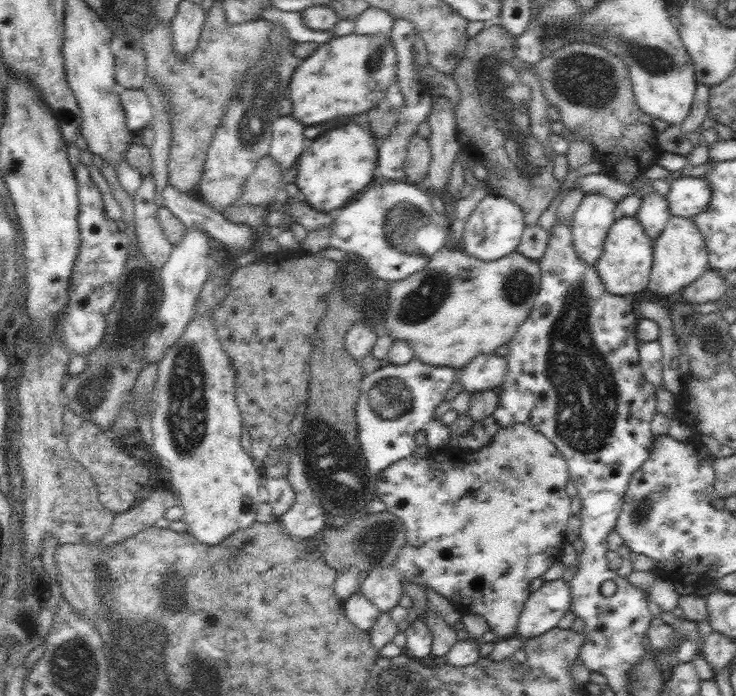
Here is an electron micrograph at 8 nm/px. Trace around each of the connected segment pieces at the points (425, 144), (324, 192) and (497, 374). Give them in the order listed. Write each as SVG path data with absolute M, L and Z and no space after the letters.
M414 135L407 148L407 157L405 162L405 180L408 183L420 184L425 180L427 170L431 161L431 148L429 139Z
M346 124L342 128L334 128L334 130L324 132L322 136L315 138L311 144L310 150L302 152L302 156L299 156L300 162L298 162L295 184L301 191L300 197L304 198L313 209L337 213L344 205L356 198L360 190L364 192L368 188L368 184L372 182L372 176L374 176L374 170L376 170L379 159L377 140L365 124L362 124L362 126Z
M479 354L464 368L457 370L456 380L462 386L462 391L473 395L502 385L506 371L507 360L503 356Z

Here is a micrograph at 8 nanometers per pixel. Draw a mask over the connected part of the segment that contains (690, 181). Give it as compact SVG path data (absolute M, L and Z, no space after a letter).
M683 176L670 183L667 194L672 216L694 218L706 210L711 199L711 188L705 177Z

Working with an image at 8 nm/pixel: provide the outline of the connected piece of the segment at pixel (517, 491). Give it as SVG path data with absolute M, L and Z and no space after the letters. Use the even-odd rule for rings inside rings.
M514 423L508 427L499 428L486 446L475 451L449 447L448 449L434 451L427 458L416 458L412 454L408 458L394 462L394 464L377 474L377 496L384 501L387 510L402 521L406 530L407 542L394 562L395 567L401 572L402 580L419 584L422 588L422 585L433 588L444 598L448 598L455 603L458 610L463 613L476 613L483 616L489 624L489 630L497 638L510 637L516 634L520 613L527 598L531 595L530 582L534 578L542 576L552 564L558 561L566 543L564 531L567 528L568 520L573 515L570 511L571 498L567 493L568 479L570 479L569 466L566 457L551 440L546 438L546 435L538 432L530 423ZM502 476L506 478L506 484L500 482Z

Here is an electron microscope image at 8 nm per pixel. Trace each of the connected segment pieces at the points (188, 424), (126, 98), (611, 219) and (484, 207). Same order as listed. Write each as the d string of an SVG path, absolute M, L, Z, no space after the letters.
M194 314L182 336L165 352L157 366L158 402L151 416L152 449L162 468L170 472L170 484L178 504L184 508L182 521L186 530L195 539L209 545L218 545L238 530L250 528L257 520L261 503L258 490L263 484L262 469L240 443L240 436L246 428L235 400L235 370L222 348L218 325L212 317Z
M142 87L136 89L119 89L121 103L125 112L127 127L131 131L150 126L154 109L150 97Z
M585 193L572 220L572 236L577 257L595 266L602 256L610 227L619 217L617 203L602 193Z
M486 193L467 218L463 230L464 251L482 261L494 261L518 251L525 224L522 207L506 197Z

